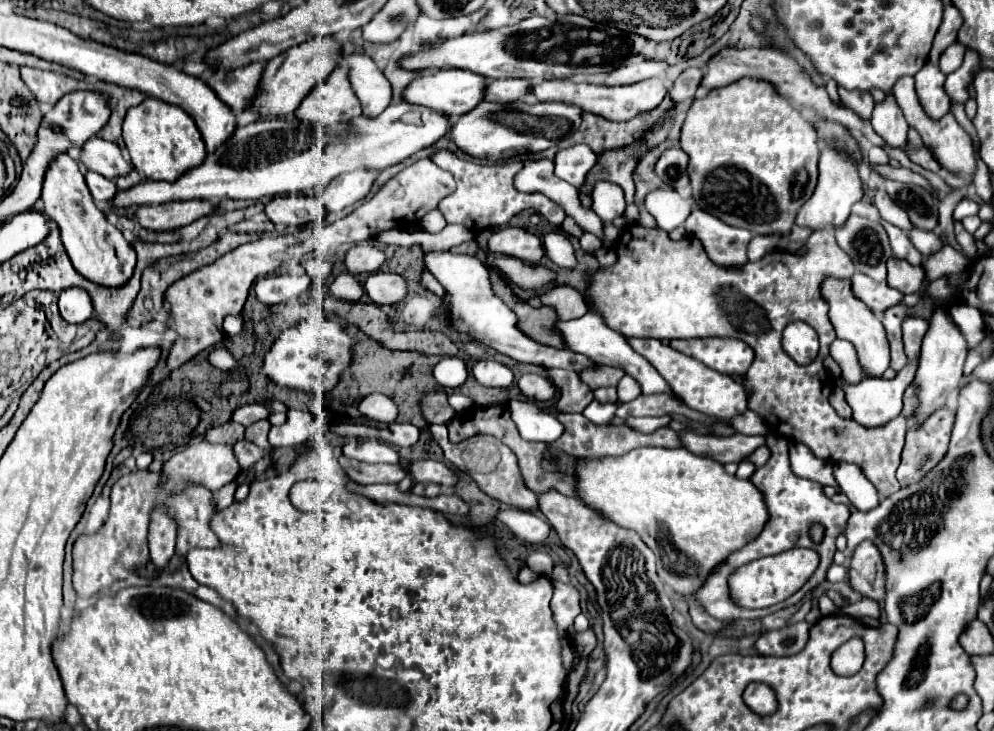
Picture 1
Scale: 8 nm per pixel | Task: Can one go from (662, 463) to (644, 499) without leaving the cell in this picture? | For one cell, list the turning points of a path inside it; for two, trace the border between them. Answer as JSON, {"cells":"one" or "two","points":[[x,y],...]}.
{"cells":"one","points":[[652,480]]}

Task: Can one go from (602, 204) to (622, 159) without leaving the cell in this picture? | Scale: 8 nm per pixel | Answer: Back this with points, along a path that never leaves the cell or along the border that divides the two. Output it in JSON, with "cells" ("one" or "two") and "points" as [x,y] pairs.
{"cells":"two","points":[[591,209],[591,194],[595,184],[600,181],[614,182],[621,186],[625,192],[625,199],[628,205]]}

